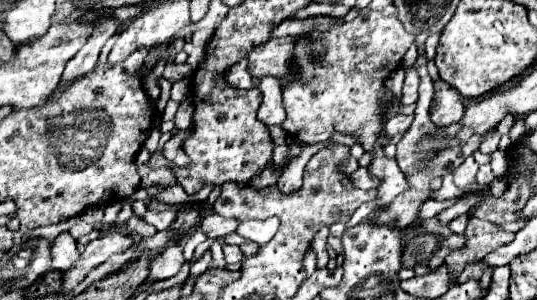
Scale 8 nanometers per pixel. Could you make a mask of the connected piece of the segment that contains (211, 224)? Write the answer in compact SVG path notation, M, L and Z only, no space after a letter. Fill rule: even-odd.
M210 214L200 222L200 228L206 232L208 238L218 238L218 236L228 236L232 232L236 232L238 228L238 220L232 218L224 218L220 214Z

